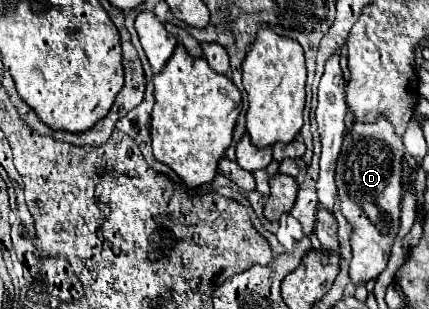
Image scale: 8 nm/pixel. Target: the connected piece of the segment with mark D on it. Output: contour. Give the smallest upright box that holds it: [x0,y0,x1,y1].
[336,118,402,286]

